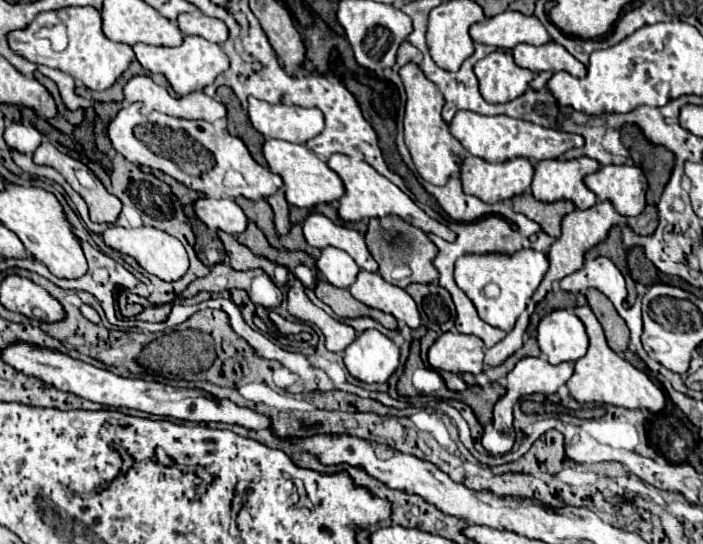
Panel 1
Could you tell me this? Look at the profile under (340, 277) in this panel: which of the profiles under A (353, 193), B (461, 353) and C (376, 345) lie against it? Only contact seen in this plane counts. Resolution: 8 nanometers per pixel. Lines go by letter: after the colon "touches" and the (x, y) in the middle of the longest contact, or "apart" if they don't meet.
A: apart
B: apart
C: apart

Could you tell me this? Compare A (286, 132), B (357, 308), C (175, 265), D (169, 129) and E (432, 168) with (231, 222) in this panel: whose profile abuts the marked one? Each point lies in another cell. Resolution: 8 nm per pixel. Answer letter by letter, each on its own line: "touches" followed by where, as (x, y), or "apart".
A: apart
B: apart
C: apart
D: touches (217, 198)
E: apart

